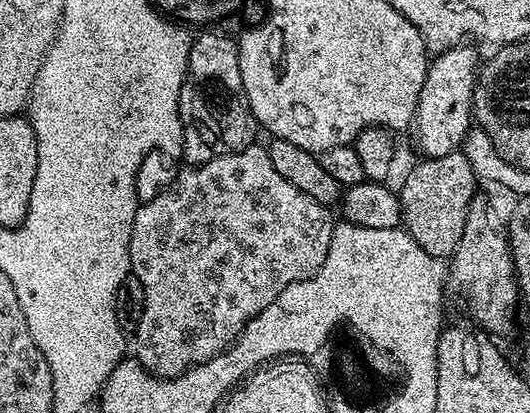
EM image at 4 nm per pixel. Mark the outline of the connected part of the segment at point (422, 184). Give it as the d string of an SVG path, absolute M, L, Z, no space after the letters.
M459 150L441 158L423 158L420 161L404 178L403 185L397 188L399 204L403 207L402 227L428 256L447 258L461 242L469 202L477 195L477 179L473 166Z

